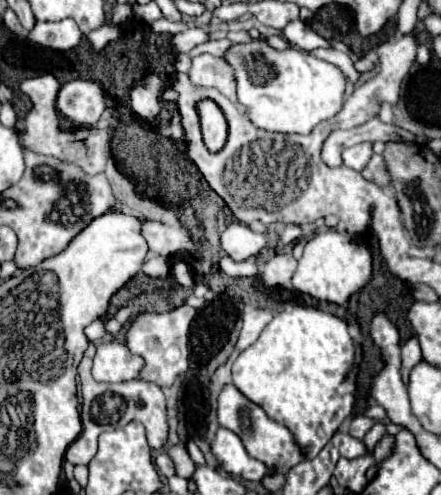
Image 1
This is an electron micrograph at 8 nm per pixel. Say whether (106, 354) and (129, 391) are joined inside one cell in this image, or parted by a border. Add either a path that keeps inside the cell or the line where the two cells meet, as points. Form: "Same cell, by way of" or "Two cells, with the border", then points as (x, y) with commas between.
Two cells, with the border (96, 344), (96, 353), (93, 357), (92, 364), (92, 376), (97, 381), (103, 383), (118, 383), (130, 380), (138, 380)

